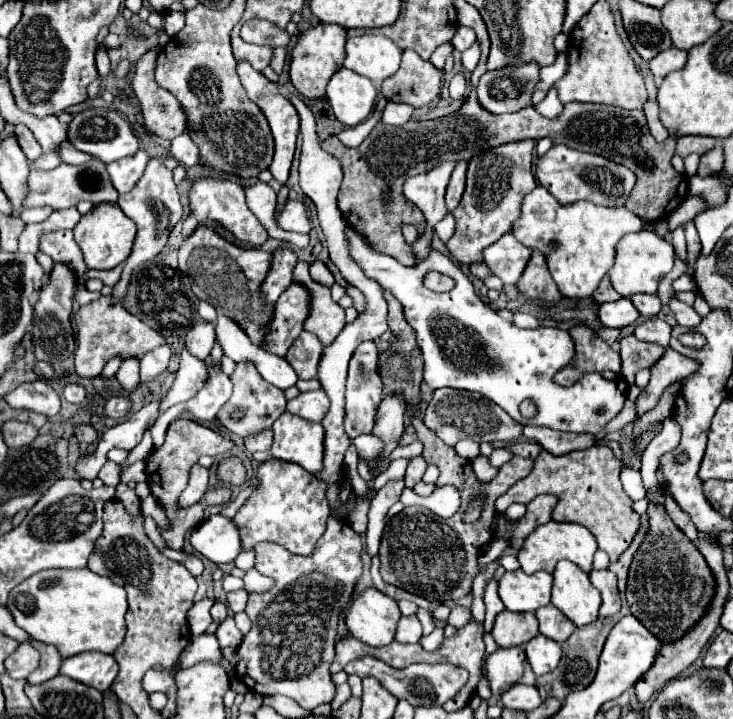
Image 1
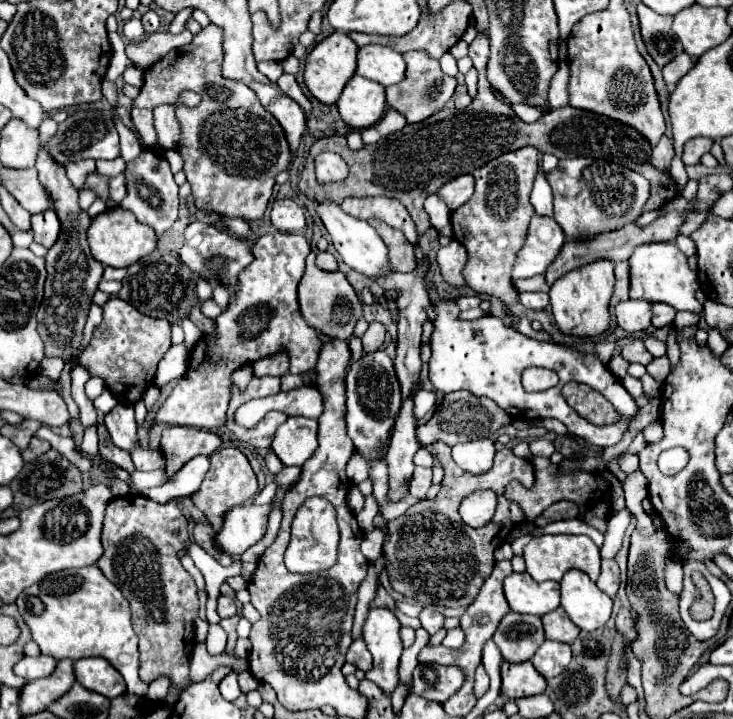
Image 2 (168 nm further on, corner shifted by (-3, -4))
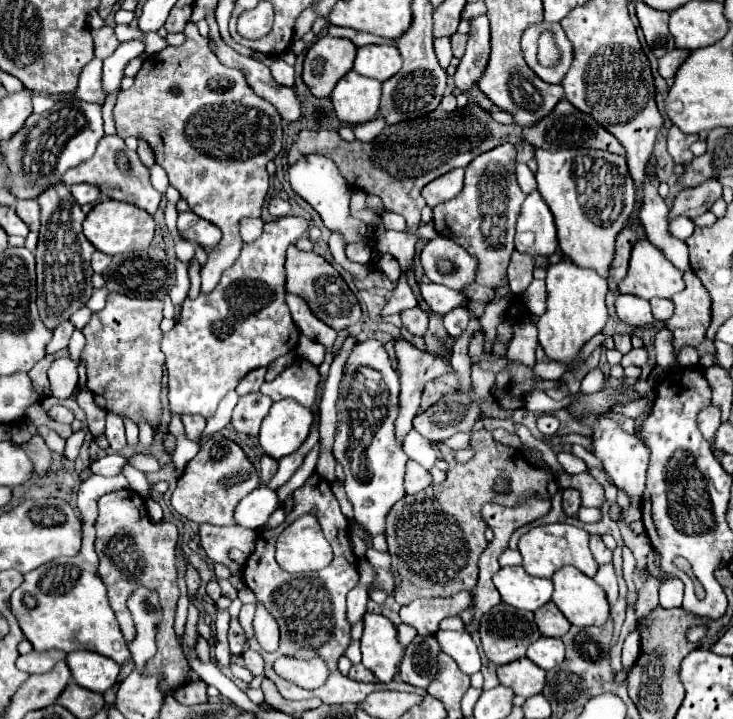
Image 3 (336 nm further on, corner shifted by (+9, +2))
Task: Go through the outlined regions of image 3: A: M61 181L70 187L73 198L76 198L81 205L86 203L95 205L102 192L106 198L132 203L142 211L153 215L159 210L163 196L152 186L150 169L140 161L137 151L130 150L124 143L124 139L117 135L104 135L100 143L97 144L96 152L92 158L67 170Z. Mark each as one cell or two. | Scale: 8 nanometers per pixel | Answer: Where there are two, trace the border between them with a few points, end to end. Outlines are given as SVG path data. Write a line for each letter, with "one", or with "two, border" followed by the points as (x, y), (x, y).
A: two, border (70, 187), (74, 183), (88, 182), (100, 192)

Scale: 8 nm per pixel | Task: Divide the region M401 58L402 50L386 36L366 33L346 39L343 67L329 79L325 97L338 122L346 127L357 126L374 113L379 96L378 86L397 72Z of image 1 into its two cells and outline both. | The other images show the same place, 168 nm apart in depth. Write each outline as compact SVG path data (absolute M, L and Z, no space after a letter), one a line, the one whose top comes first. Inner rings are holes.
M366 33L346 39L343 67L366 76L379 86L397 72L401 58L402 50L390 38Z
M339 68L329 79L326 97L335 118L346 127L357 126L373 114L379 88L366 76Z

